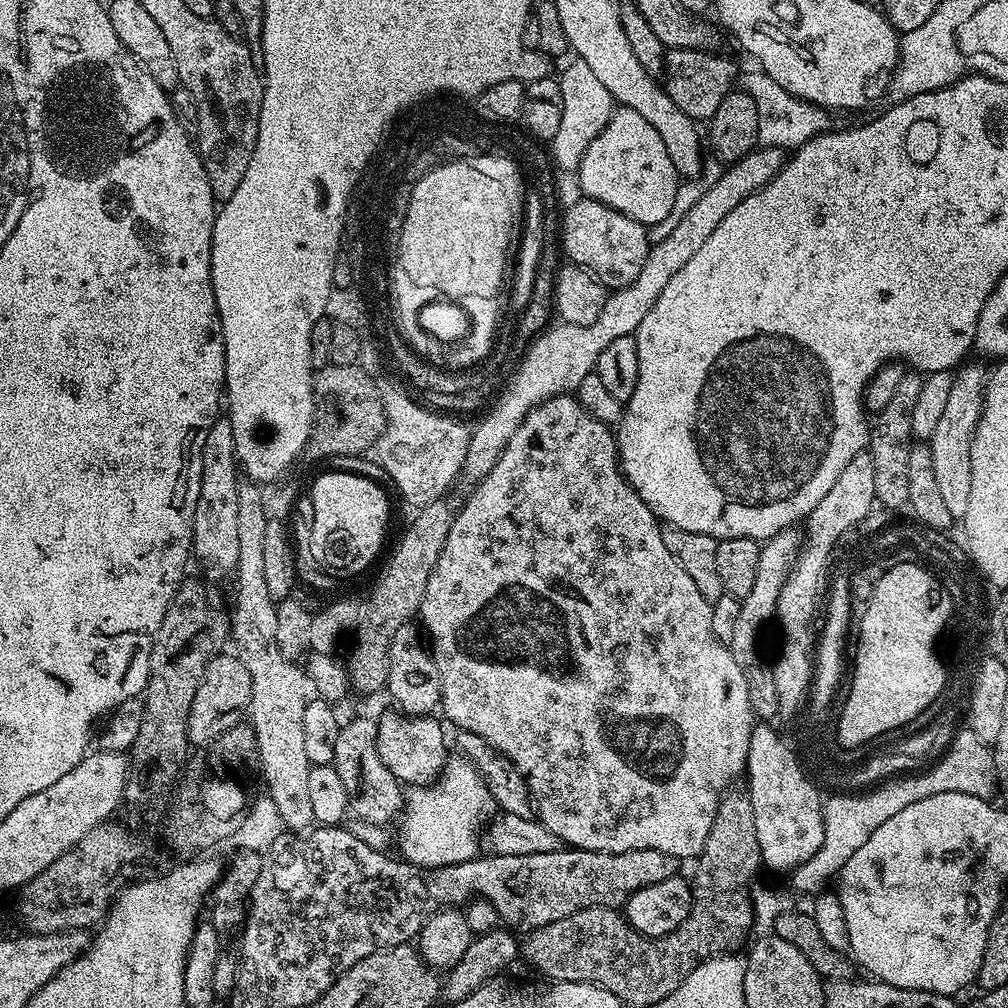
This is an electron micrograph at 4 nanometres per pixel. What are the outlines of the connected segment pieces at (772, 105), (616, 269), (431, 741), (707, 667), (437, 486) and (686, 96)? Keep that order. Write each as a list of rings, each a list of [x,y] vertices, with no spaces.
[[[762,70],[755,71],[741,75],[740,88],[750,94],[758,109],[758,138],[761,147],[795,150],[833,127],[833,117],[825,109],[790,94]]]
[[[579,199],[565,210],[564,216],[562,212],[562,219],[558,224],[558,240],[562,245],[563,255],[565,252],[571,263],[579,264],[592,273],[605,289],[615,290],[630,286],[630,282],[634,282],[634,278],[642,274],[642,266],[648,257],[648,228],[602,202]]]
[[[399,711],[384,712],[376,720],[378,730],[378,754],[394,778],[404,786],[431,784],[444,771],[450,759],[448,744],[444,741],[445,725],[435,720],[436,716],[409,716]]]
[[[575,395],[551,396],[524,416],[510,442],[506,442],[494,470],[471,491],[468,501],[455,513],[450,534],[446,534],[446,546],[442,546],[430,582],[426,582],[426,594],[418,613],[441,679],[440,703],[448,715],[447,723],[478,734],[478,738],[494,745],[514,762],[532,792],[535,815],[567,845],[581,852],[622,854],[630,850],[662,850],[662,854],[677,858],[699,857],[707,844],[721,793],[733,787],[735,776],[745,775],[754,713],[746,678],[738,670],[729,645],[723,644],[716,633],[712,601],[702,598],[690,574],[666,550],[660,533],[661,521],[638,498],[621,472],[613,429],[591,416]]]
[[[384,388],[384,416],[386,427],[378,438],[374,457],[384,467],[384,472],[396,483],[396,488],[415,506],[423,506],[437,499],[440,492],[455,476],[461,475],[468,438],[469,425],[451,420],[451,415],[438,414],[435,420],[431,409],[415,404],[404,392],[396,388]]]
[[[670,48],[665,51],[662,87],[691,120],[711,120],[718,106],[722,106],[722,98],[733,91],[737,80],[736,64],[728,56],[715,56],[712,50]]]

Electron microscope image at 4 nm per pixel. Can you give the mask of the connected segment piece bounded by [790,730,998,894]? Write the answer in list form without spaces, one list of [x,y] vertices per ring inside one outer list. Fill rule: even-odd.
[[[966,730],[957,731],[946,751],[937,759],[941,760],[929,772],[924,772],[921,776],[904,774],[899,778],[885,779],[867,790],[860,790],[855,794],[850,794],[854,796],[827,797],[824,800],[824,841],[822,846],[818,850],[818,854],[814,854],[814,858],[810,858],[806,863],[801,864],[790,876],[790,880],[796,883],[797,890],[800,892],[812,892],[811,894],[819,893],[827,885],[824,883],[831,876],[832,879],[839,877],[840,871],[846,866],[846,862],[850,858],[850,854],[854,854],[854,850],[858,850],[858,846],[862,846],[862,842],[866,842],[866,838],[870,838],[870,834],[874,834],[874,830],[878,830],[878,826],[882,826],[882,822],[894,818],[894,814],[906,810],[906,806],[911,806],[913,802],[922,802],[922,798],[930,798],[930,794],[957,792],[958,794],[977,796],[983,800],[992,800],[998,792],[998,777],[996,775],[993,749],[985,743],[981,748],[964,748],[964,740],[968,740]]]

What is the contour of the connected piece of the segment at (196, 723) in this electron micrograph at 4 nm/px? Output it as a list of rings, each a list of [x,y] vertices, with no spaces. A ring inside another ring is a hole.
[[[217,654],[213,656],[202,674],[202,682],[198,682],[198,694],[194,694],[194,702],[190,706],[188,718],[189,745],[208,744],[220,739],[224,733],[241,723],[248,711],[248,703],[252,697],[250,674],[246,666],[235,654]]]

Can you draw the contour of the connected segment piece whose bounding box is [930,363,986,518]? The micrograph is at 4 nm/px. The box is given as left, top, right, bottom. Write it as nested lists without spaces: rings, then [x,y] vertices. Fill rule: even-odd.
[[[970,364],[953,375],[950,395],[946,398],[946,406],[938,418],[938,426],[934,426],[930,441],[939,492],[954,518],[964,517],[966,506],[970,506],[970,446],[984,405],[986,372],[978,365]]]

